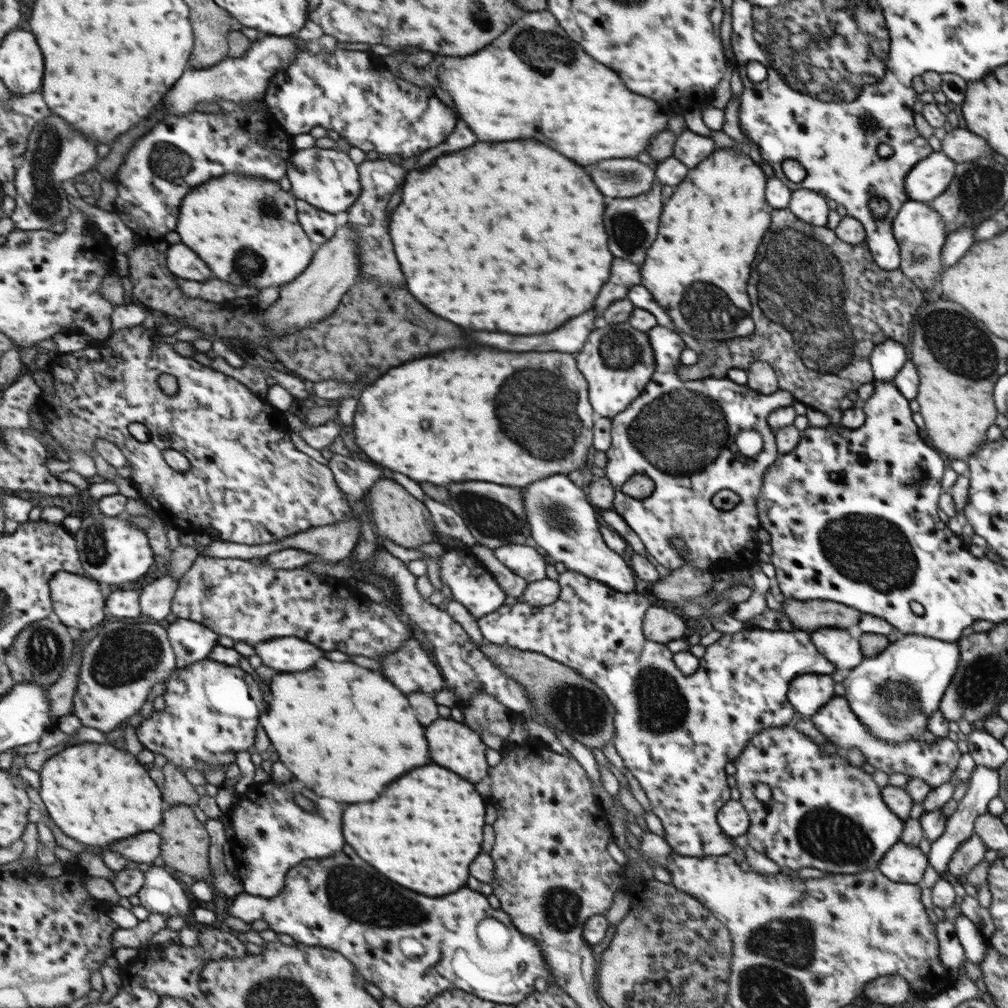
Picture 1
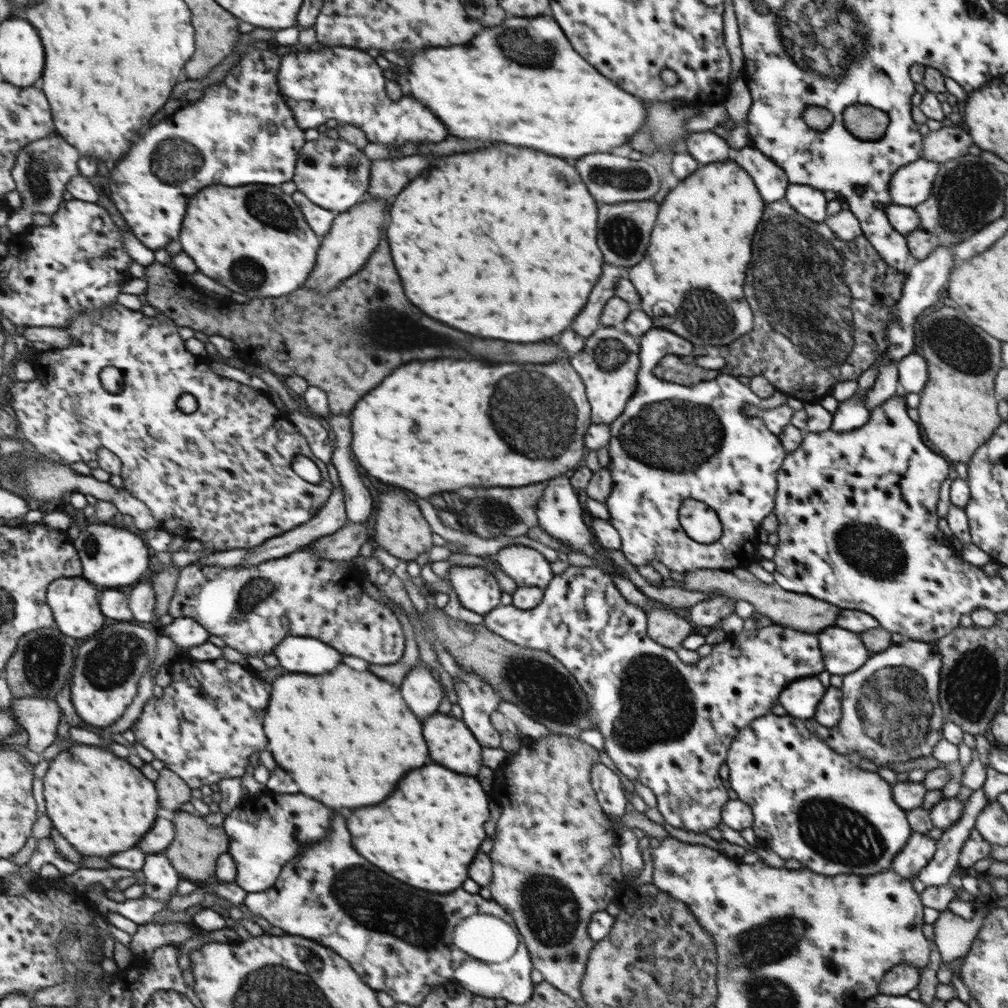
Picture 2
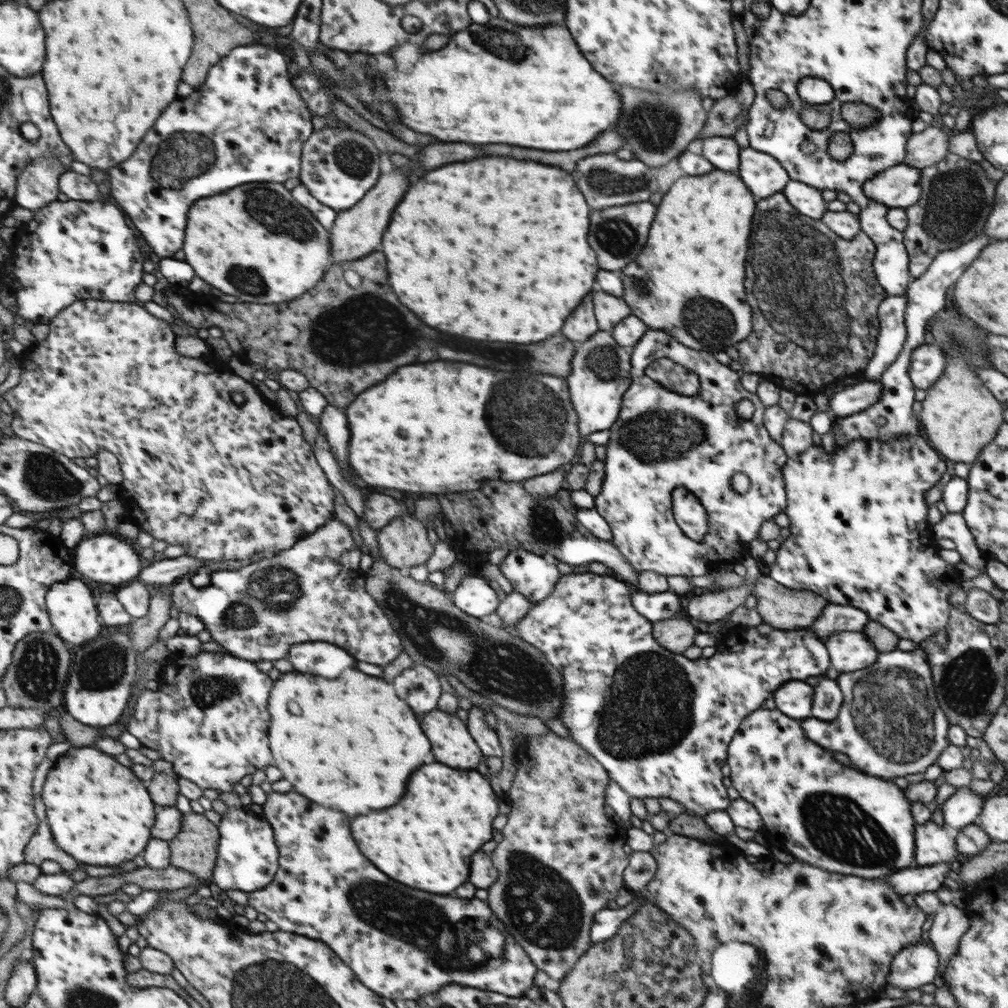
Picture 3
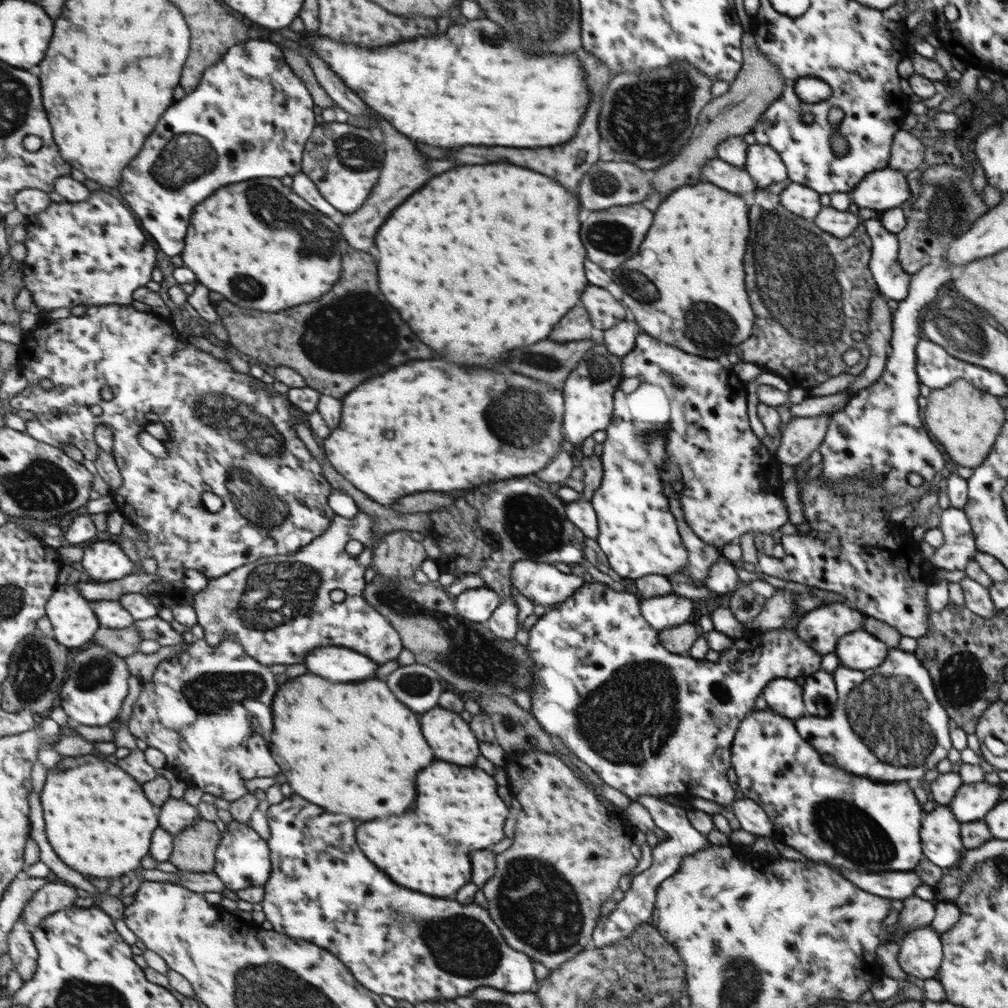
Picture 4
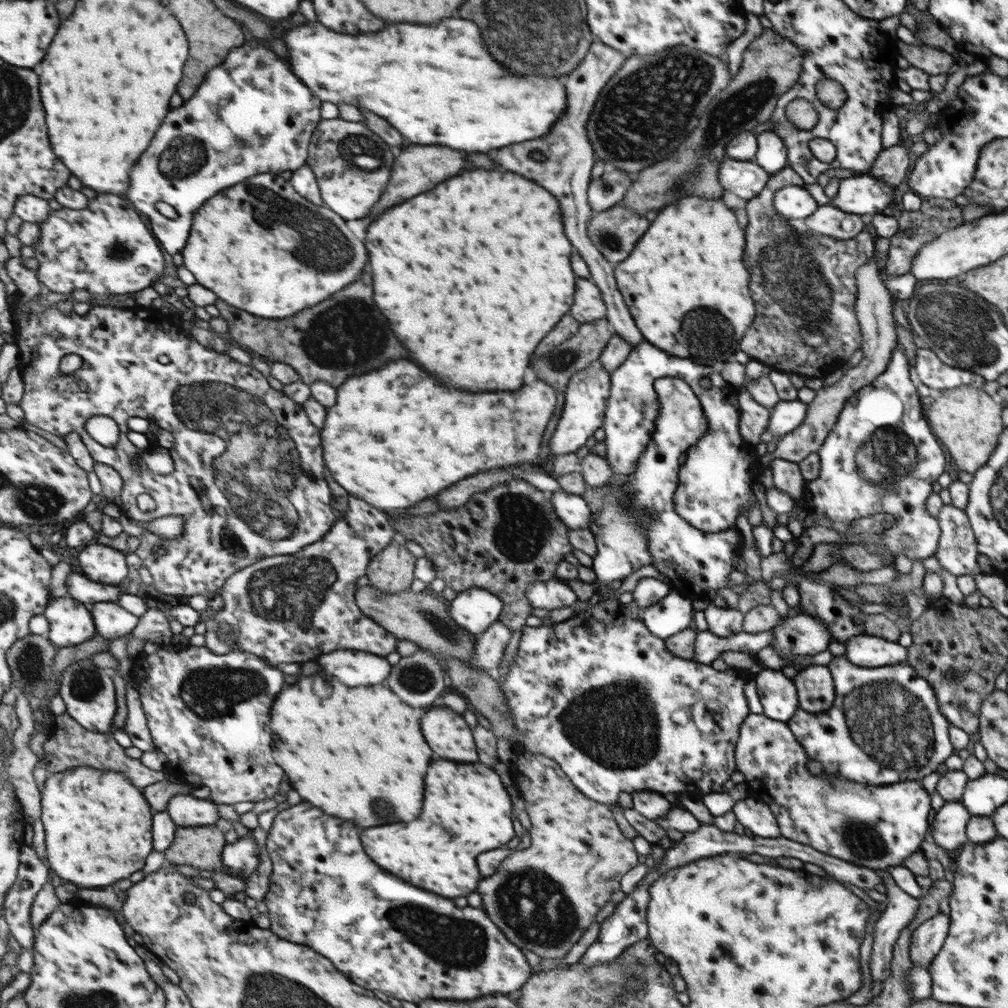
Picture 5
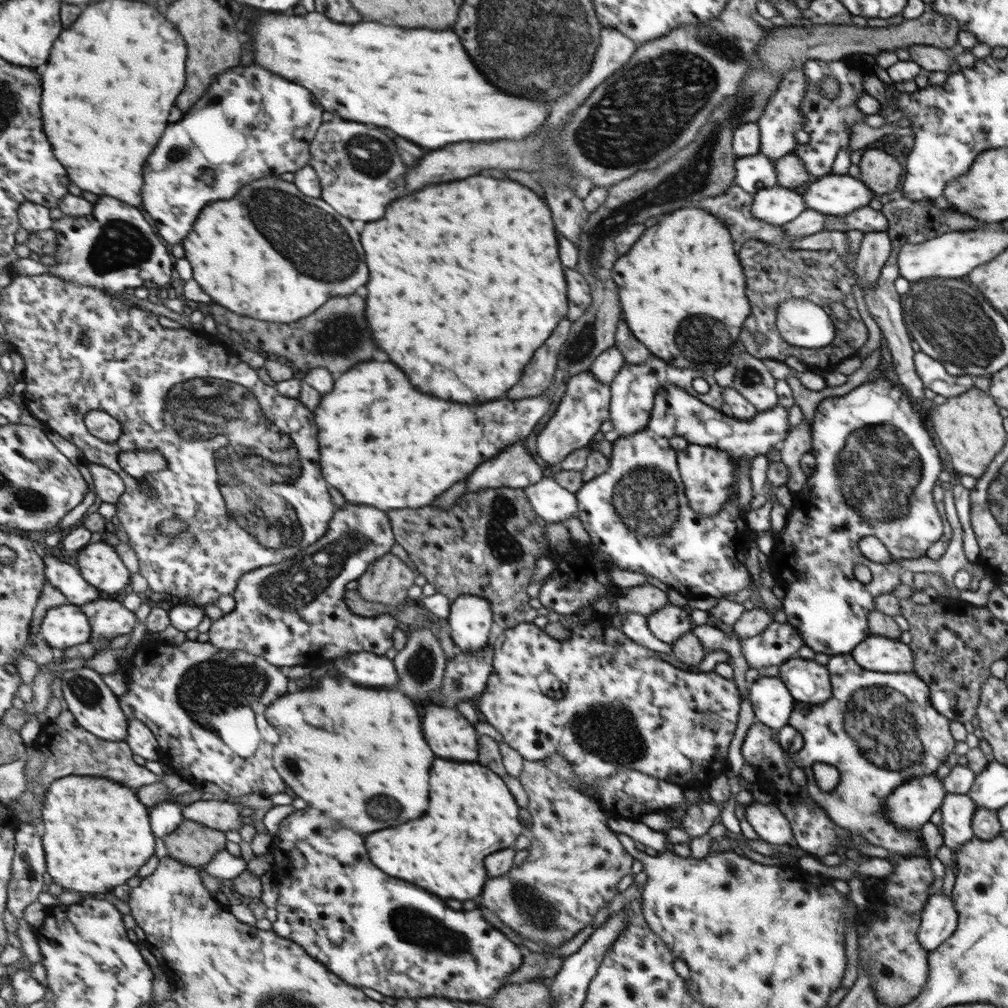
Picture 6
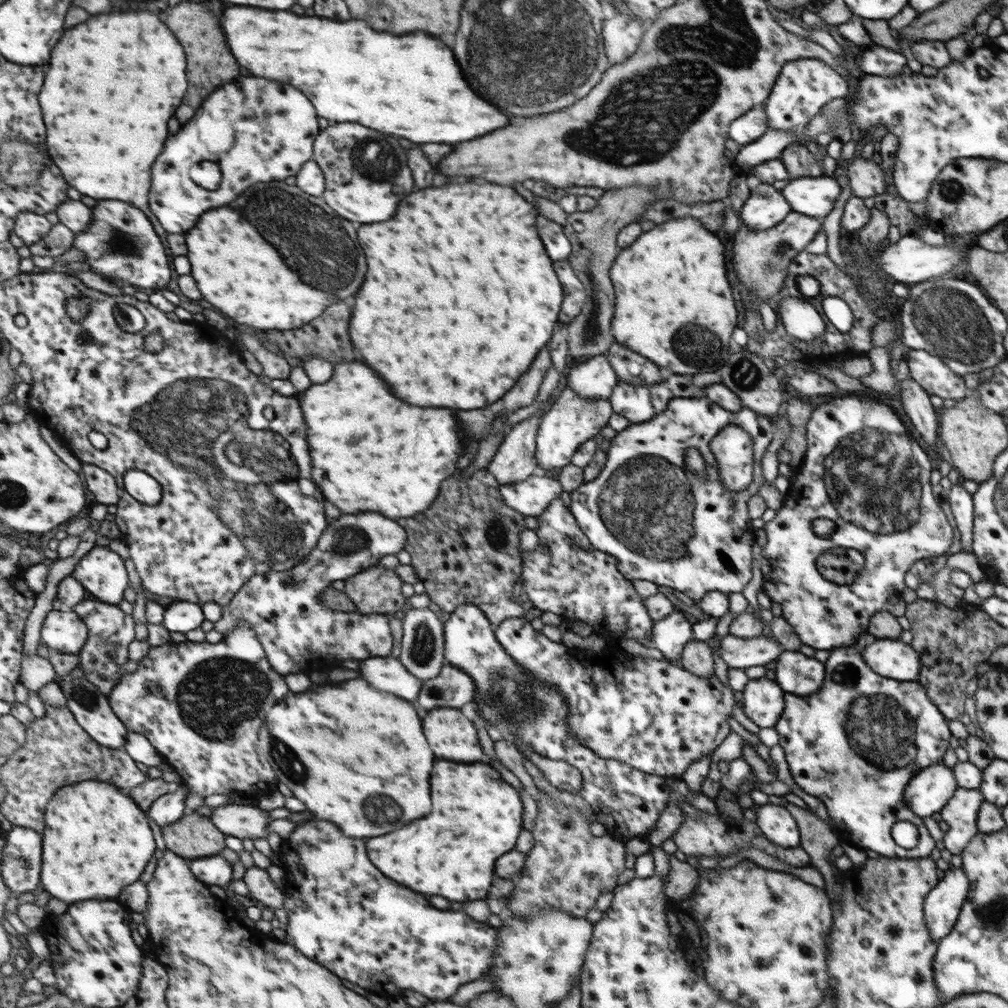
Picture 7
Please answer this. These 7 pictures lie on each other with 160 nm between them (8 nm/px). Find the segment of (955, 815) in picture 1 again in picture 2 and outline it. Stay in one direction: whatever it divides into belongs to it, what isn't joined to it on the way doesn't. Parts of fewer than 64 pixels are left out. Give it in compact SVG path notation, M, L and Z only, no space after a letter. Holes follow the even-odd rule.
M973 790L964 801L964 810L959 820L946 828L936 843L936 852L927 866L916 876L926 887L947 884L951 874L959 873L958 856L963 843L974 829L974 822L981 809L988 803L983 790Z

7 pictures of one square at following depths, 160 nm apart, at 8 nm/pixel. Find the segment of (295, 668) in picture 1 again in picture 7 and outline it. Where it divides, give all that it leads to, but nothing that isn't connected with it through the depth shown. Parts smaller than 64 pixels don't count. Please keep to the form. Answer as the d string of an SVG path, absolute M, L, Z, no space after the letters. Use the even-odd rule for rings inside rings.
M393 656L363 660L361 674L373 684L373 688L391 692L405 700L417 700L424 686L423 681L411 676L411 672Z

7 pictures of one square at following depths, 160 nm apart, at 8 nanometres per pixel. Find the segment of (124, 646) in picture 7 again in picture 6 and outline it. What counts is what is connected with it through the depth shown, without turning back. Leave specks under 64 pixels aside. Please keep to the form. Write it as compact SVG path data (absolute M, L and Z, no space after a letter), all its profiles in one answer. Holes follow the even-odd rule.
M99 599L84 604L82 608L92 623L91 644L101 650L111 649L111 641L131 634L137 616L120 600Z

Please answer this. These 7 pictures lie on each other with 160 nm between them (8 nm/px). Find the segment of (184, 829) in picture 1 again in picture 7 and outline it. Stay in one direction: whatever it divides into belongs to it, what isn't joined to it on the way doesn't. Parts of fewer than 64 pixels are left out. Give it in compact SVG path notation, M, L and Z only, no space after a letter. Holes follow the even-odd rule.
M196 811L160 827L160 832L166 849L188 861L215 856L228 848L226 834L209 817Z

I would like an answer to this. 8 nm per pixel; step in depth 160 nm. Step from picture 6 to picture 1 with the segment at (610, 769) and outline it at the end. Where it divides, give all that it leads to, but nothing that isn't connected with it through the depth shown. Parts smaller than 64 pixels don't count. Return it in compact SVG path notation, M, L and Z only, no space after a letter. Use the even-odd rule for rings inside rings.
M566 570L559 573L556 579L560 591L558 597L548 605L540 607L537 605L528 605L518 600L512 605L501 605L496 611L490 612L488 615L476 619L478 628L483 636L484 641L488 641L493 645L506 645L509 648L521 649L522 651L537 652L541 655L551 657L552 660L559 661L560 664L567 665L572 668L576 674L584 677L585 680L592 681L593 684L604 692L604 696L610 702L609 706L613 708L616 715L613 716L614 731L616 734L612 738L612 745L617 754L624 762L624 766L631 771L633 776L649 801L652 813L660 820L660 825L664 829L664 839L671 846L672 852L680 853L681 856L721 856L732 855L732 847L730 838L722 833L720 829L719 810L729 800L729 786L725 782L725 764L732 762L744 750L745 745L750 742L753 735L756 735L764 728L775 728L777 726L787 725L793 718L792 704L785 702L785 686L789 684L789 680L793 680L795 676L801 674L831 674L833 672L833 664L825 660L823 656L817 654L817 650L813 648L813 644L809 642L809 636L805 632L783 632L783 630L765 630L757 628L743 628L733 634L723 634L713 644L705 647L705 654L699 660L698 669L685 677L677 668L673 654L669 653L663 644L658 644L647 640L642 635L642 618L646 608L651 605L653 600L645 592L622 593L616 589L609 588L606 584L601 584L599 580L593 580L584 573Z

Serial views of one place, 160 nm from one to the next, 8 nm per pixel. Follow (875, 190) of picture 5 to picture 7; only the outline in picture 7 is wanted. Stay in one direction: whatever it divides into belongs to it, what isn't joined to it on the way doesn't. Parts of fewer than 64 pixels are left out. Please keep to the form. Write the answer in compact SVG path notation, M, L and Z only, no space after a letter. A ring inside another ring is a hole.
M820 175L791 179L779 194L791 206L791 212L803 213L821 221L833 209L840 192L841 186L835 178Z

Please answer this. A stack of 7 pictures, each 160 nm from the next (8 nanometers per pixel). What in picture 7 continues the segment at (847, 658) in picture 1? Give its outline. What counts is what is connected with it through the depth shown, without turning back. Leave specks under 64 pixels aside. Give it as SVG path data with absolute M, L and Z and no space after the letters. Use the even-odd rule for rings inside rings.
M875 639L863 650L869 669L892 680L915 682L920 676L920 656L899 639Z

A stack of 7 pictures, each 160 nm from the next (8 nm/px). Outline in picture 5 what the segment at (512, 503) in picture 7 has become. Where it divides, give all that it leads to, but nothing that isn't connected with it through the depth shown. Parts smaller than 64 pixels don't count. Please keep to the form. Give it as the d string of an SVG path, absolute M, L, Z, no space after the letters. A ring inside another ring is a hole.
M556 490L548 494L548 499L555 508L556 515L571 530L589 527L590 510L580 495L569 494L562 490Z

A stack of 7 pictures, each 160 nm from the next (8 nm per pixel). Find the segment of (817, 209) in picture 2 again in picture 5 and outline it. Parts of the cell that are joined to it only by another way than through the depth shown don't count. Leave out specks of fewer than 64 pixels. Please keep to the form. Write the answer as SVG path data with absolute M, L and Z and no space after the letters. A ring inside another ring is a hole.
M804 186L781 187L776 191L772 200L774 212L779 213L783 218L807 218L818 208L811 194L804 189Z

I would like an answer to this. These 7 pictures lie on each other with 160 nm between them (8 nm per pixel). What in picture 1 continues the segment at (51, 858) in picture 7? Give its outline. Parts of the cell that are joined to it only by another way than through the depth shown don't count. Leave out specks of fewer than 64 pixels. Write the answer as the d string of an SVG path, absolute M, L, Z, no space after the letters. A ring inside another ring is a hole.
M89 742L60 752L42 765L39 793L49 816L67 836L89 846L105 847L164 822L162 787L131 752Z

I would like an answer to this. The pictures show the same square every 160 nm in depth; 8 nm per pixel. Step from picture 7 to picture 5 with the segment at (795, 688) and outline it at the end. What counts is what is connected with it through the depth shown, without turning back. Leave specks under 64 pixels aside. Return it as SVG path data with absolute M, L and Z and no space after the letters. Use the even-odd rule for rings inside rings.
M808 665L797 671L792 680L799 695L799 709L807 715L816 716L829 710L835 698L835 686L831 682L831 670L826 666Z

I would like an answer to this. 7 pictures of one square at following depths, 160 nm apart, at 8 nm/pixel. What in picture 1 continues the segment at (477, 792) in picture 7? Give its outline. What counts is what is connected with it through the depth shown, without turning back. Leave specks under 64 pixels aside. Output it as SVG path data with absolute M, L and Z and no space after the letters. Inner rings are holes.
M429 764L391 784L381 800L349 806L343 816L345 840L393 882L427 896L441 896L455 892L469 878L469 862L481 846L483 806L473 784Z

